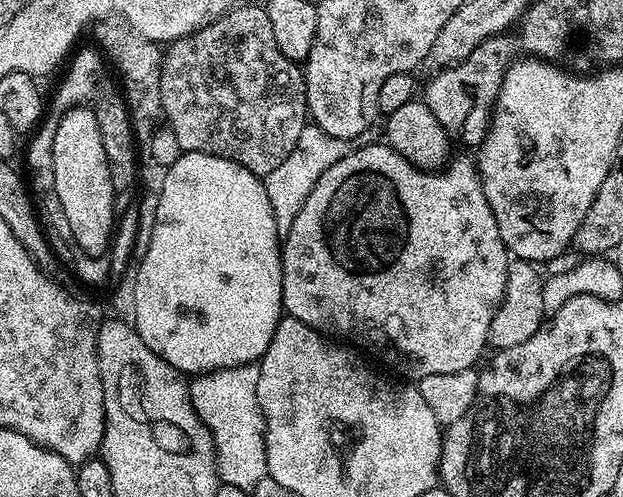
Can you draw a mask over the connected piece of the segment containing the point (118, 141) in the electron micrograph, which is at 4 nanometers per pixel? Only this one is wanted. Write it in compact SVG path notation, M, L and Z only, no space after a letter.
M95 47L82 48L67 61L63 69L64 81L56 88L56 100L64 110L77 106L87 106L92 109L98 122L98 130L102 134L102 146L106 150L106 158L110 166L112 187L117 193L124 194L124 191L136 180L136 156L138 157L138 145L132 135L132 124L128 121L128 106L117 81L106 67L105 57Z

